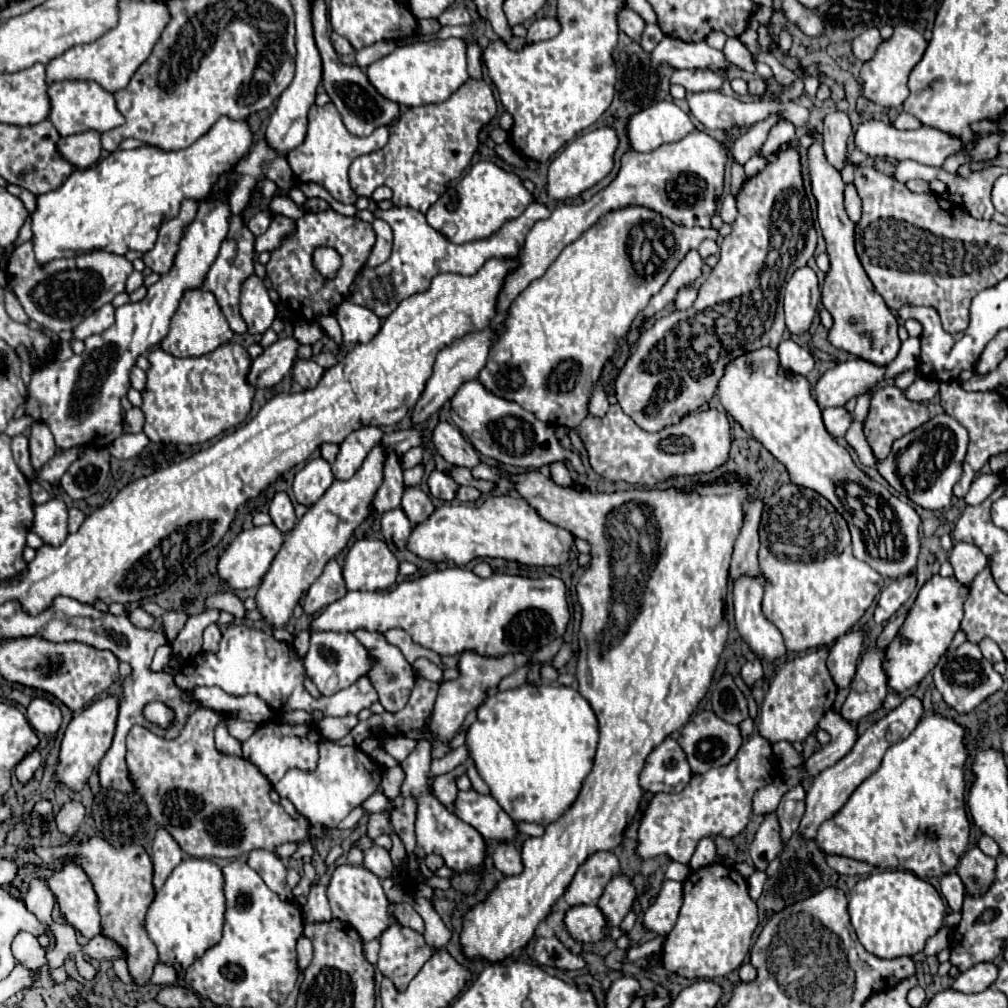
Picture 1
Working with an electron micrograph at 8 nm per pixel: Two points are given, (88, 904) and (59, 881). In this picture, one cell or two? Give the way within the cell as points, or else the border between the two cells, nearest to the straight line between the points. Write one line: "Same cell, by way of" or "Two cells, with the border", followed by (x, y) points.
Same cell, by way of (72, 892)

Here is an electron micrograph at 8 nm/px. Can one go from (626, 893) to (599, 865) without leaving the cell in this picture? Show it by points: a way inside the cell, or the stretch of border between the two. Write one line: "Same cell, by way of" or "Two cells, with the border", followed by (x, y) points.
Two cells, with the border (597, 905), (608, 882), (619, 874)

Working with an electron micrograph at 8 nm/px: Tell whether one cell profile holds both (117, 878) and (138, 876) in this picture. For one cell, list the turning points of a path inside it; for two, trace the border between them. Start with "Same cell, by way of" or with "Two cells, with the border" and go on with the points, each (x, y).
Same cell, by way of (128, 873)

